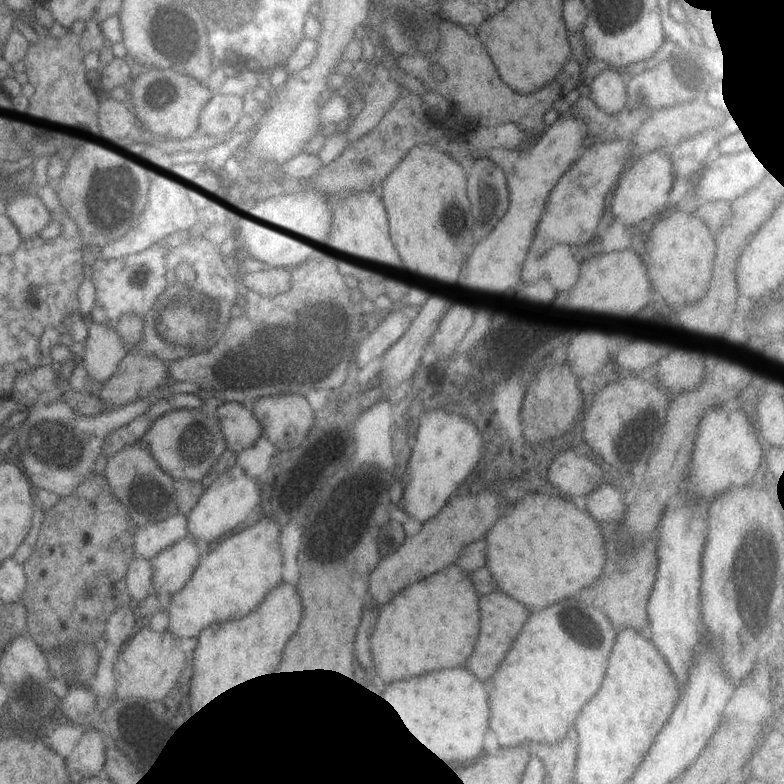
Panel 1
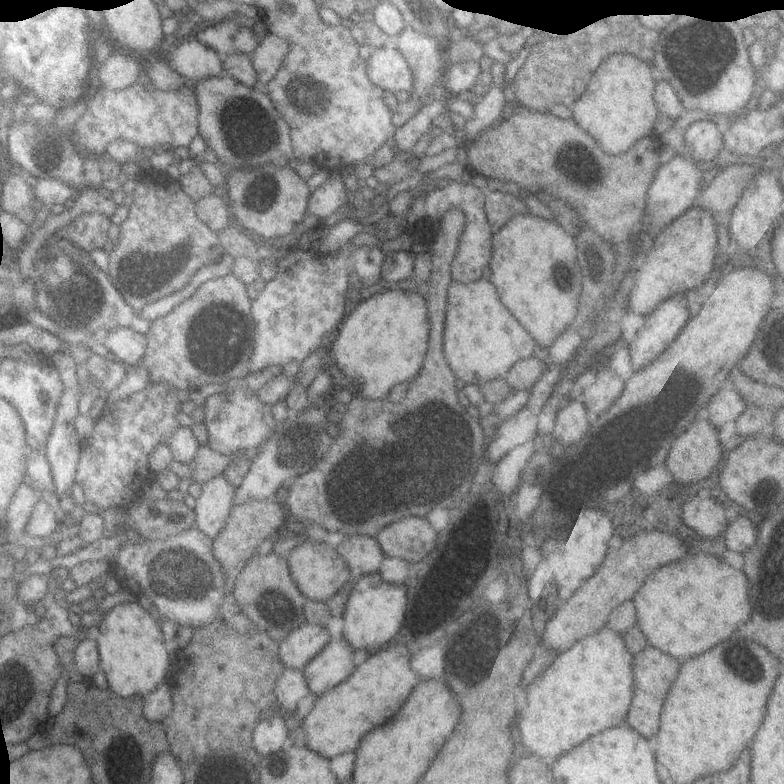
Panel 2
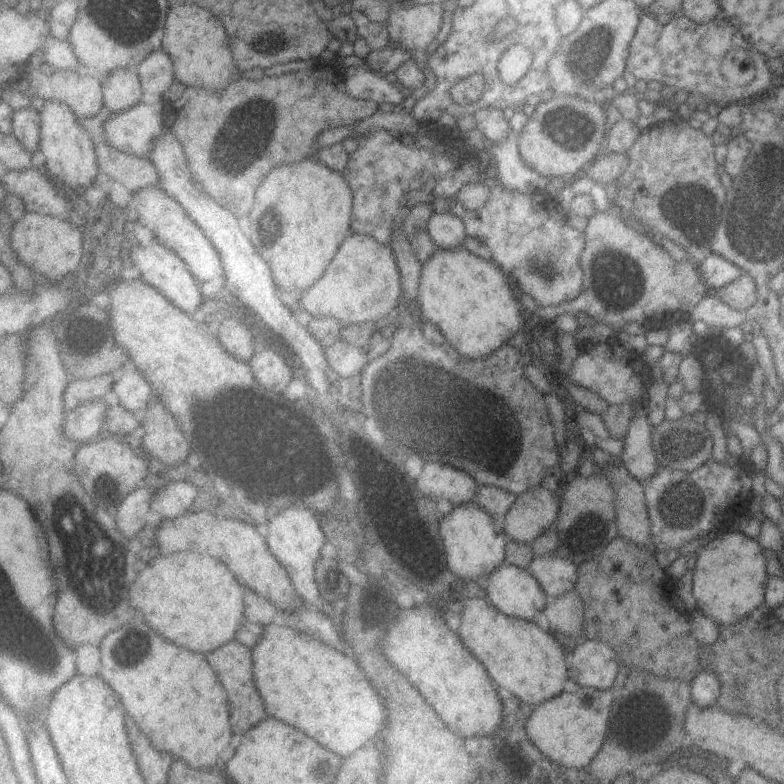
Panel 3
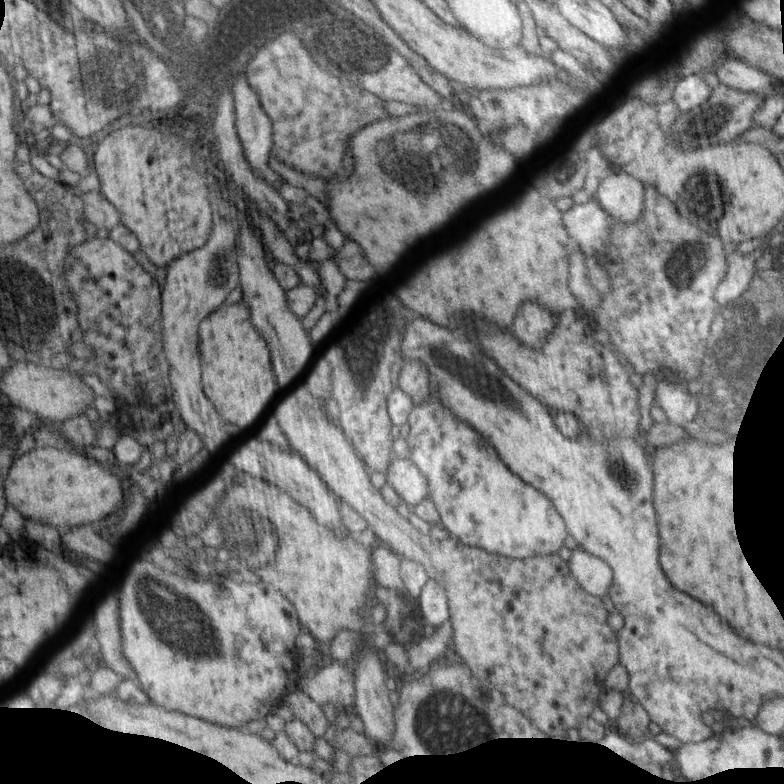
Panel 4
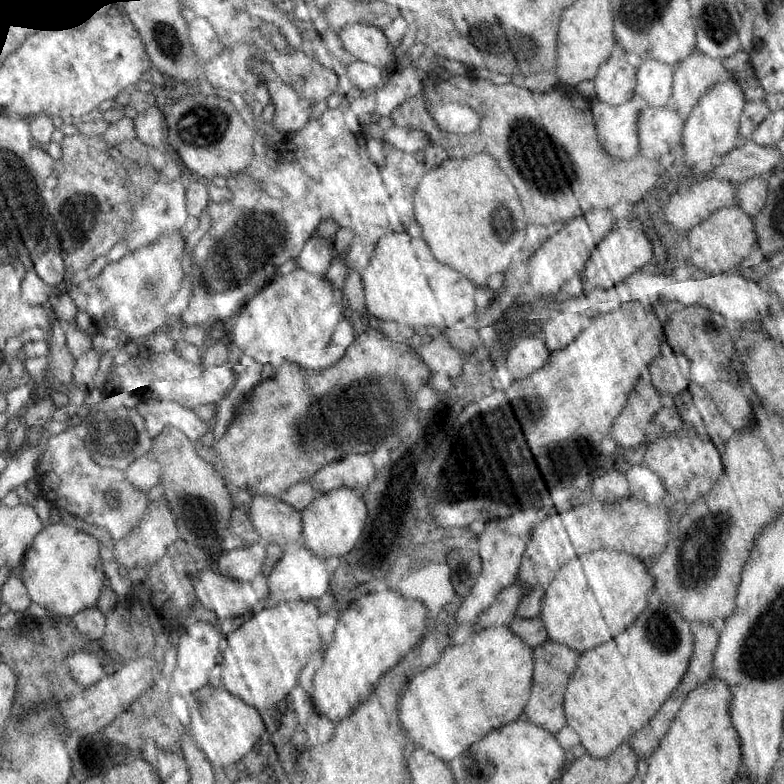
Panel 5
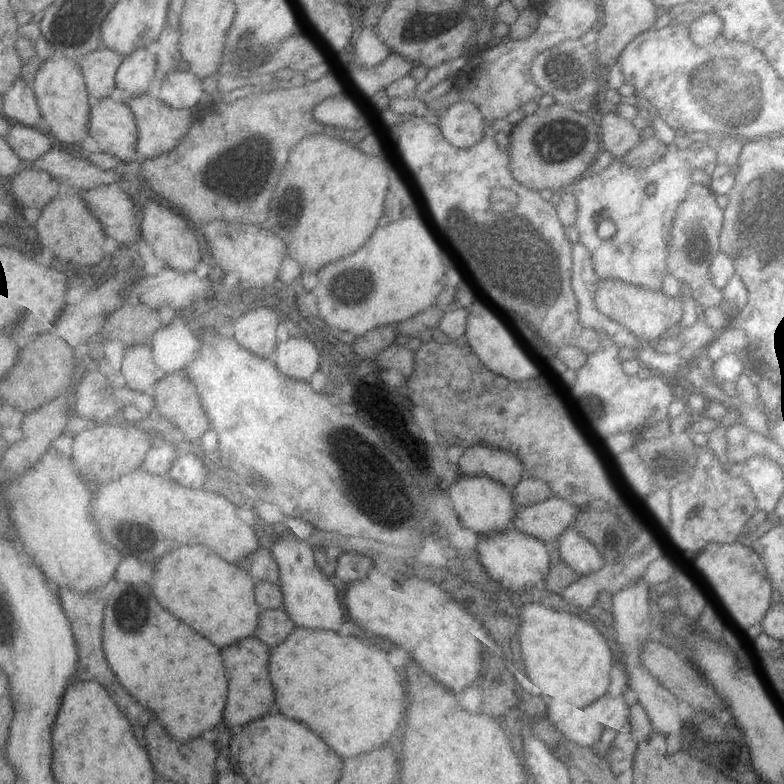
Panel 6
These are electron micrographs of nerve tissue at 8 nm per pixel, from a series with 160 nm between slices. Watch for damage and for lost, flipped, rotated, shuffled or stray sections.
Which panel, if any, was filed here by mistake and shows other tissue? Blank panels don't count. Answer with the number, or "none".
4

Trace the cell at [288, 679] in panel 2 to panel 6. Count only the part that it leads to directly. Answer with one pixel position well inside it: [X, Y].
[645, 548]

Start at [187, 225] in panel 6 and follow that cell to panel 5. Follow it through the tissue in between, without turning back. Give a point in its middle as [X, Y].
[621, 253]

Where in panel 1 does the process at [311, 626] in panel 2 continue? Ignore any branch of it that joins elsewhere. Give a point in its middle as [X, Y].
[151, 538]

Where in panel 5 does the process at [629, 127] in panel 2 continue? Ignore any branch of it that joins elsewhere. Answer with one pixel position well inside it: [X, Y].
[585, 41]

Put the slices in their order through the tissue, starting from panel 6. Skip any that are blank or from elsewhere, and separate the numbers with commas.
6, 5, 3, 2, 1

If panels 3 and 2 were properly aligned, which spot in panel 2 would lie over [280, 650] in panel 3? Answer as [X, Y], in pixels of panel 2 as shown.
[597, 662]

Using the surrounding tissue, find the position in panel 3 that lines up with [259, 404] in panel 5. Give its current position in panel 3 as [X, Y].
[537, 407]

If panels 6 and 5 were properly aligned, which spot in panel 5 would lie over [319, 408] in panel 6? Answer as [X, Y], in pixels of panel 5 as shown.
[497, 401]

